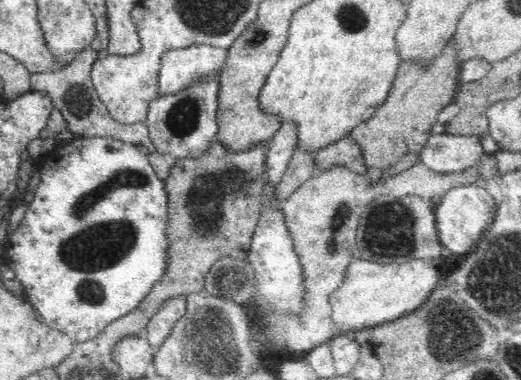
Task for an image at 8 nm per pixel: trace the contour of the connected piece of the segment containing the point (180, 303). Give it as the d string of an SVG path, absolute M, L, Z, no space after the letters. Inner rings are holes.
M187 295L169 298L146 324L143 333L154 350L161 348L172 332L177 320L185 314Z

